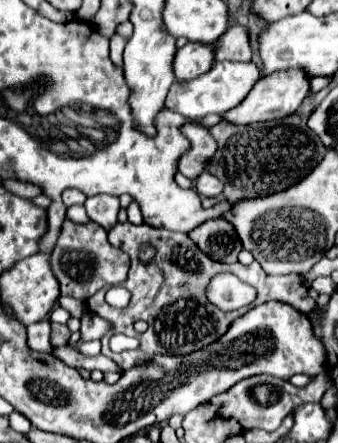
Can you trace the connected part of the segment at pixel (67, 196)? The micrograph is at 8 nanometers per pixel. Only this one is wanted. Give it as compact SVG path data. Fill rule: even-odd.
M68 188L68 190L64 190L64 194L62 194L62 202L64 202L66 206L84 204L84 200L86 200L86 196L84 196L80 190L76 190L76 188Z

